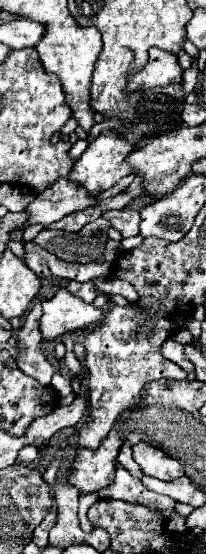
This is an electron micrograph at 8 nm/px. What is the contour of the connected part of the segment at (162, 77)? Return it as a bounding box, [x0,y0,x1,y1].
[127,48,183,92]

